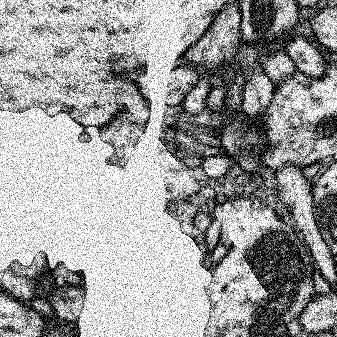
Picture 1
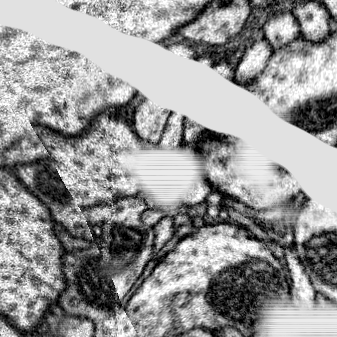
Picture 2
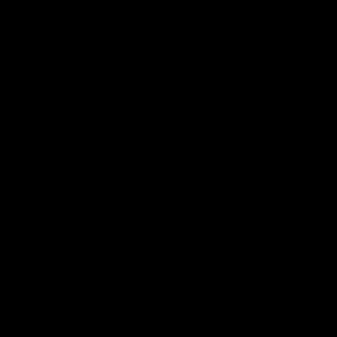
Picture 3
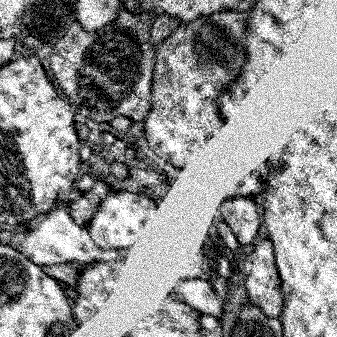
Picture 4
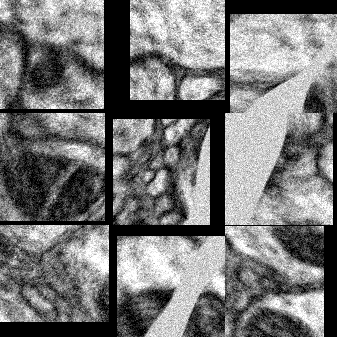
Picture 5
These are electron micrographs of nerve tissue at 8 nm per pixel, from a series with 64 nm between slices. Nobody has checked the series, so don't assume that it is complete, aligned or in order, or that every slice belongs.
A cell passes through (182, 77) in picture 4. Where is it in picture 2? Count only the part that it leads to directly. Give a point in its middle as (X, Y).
(114, 165)

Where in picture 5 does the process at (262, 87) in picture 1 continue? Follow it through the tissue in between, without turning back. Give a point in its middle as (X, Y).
(302, 169)

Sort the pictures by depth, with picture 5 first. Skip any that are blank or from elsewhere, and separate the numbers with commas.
5, 2, 1, 4

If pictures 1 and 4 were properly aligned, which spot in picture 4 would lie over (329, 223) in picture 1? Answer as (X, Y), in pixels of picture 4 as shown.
(4, 263)

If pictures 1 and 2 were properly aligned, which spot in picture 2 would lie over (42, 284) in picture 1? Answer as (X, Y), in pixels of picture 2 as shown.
(44, 305)

